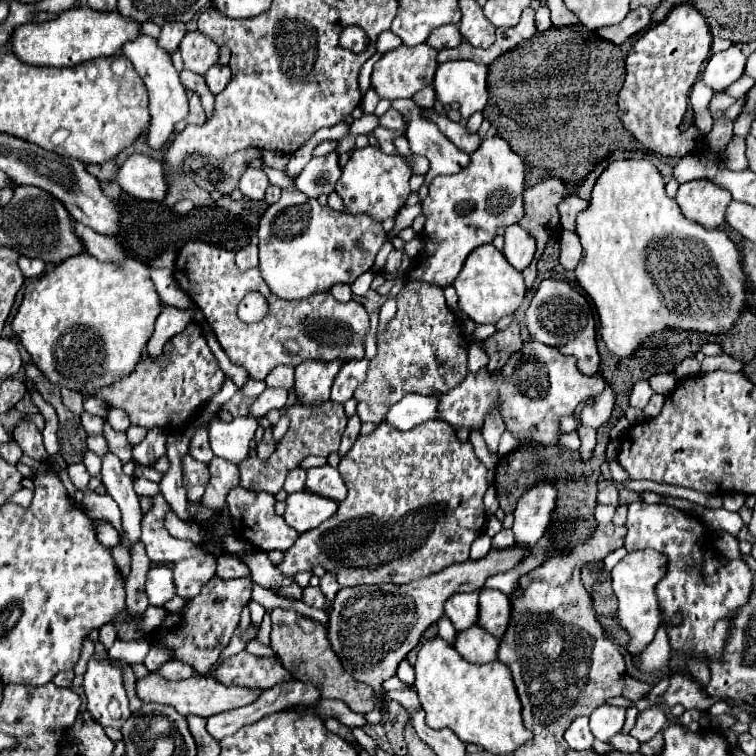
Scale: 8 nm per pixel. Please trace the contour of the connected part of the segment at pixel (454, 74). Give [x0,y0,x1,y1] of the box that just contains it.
[434,61,488,119]

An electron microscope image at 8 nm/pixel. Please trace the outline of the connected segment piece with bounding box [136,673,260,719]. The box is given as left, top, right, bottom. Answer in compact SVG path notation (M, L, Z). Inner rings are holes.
M148 673L142 679L136 679L136 695L144 703L164 703L174 707L180 715L200 715L200 717L212 717L216 713L224 713L230 709L244 707L260 697L260 691L244 689L244 687L226 687L214 677L190 677L186 681L164 681L164 677L158 677L158 673Z

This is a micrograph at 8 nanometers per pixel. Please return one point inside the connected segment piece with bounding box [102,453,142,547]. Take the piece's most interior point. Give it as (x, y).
(120, 487)

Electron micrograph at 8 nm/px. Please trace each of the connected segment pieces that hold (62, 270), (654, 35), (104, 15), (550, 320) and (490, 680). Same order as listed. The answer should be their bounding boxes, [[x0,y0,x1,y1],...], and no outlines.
[[12,253,162,395],[618,3,710,157],[12,7,140,67],[526,279,600,375],[416,637,532,755]]

